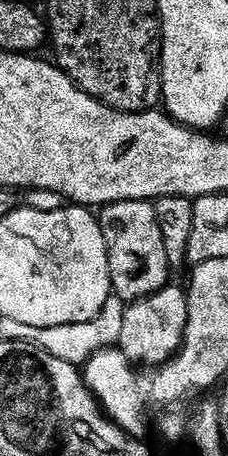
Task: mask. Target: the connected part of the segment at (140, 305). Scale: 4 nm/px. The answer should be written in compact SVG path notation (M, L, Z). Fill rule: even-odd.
M176 285L164 287L159 293L148 295L145 299L138 299L136 303L126 306L119 350L134 365L144 365L152 369L166 363L181 349L181 339L185 336L188 316L189 296Z

